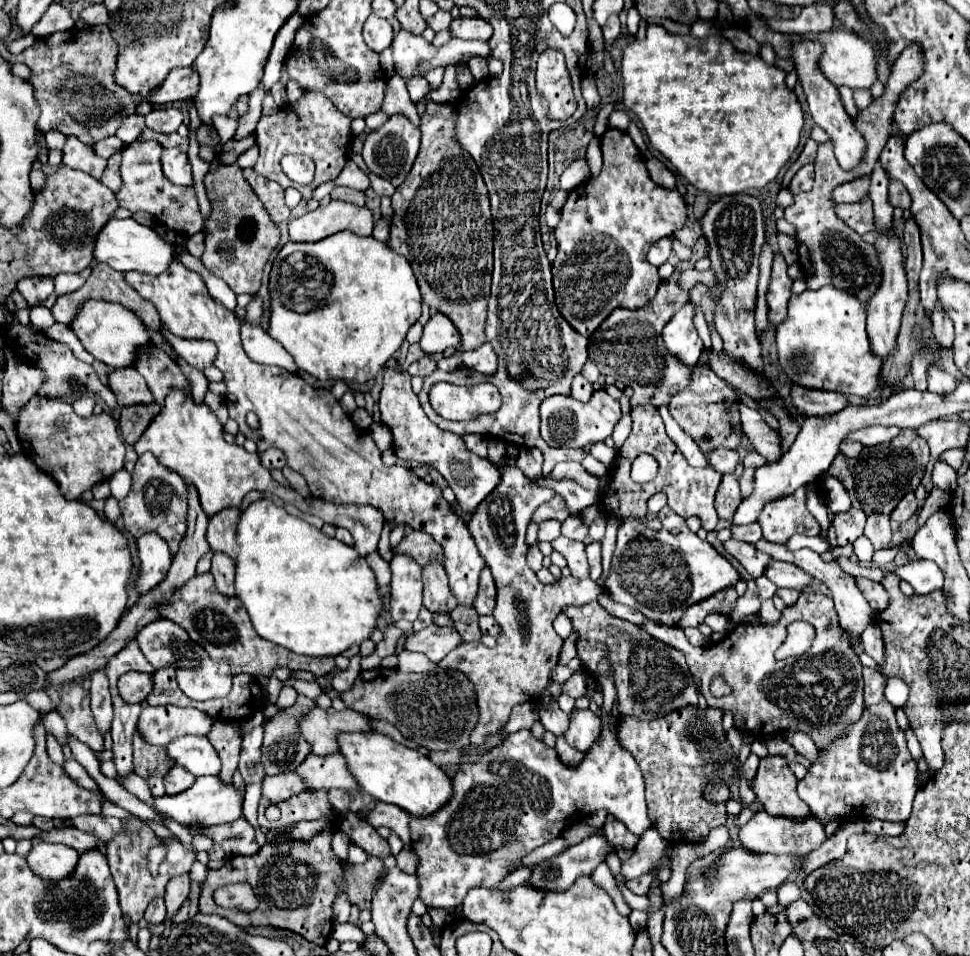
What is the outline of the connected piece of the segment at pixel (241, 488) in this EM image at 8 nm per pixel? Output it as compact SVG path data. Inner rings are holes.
M172 387L168 391L160 413L152 419L144 435L136 441L134 449L138 455L152 451L158 463L176 471L186 483L192 483L208 517L224 507L238 507L242 497L252 489L274 493L282 497L286 503L294 503L302 511L316 513L314 501L300 497L296 491L284 489L272 479L270 471L262 465L258 453L248 453L240 445L226 443L222 437L222 423L218 421L218 417L212 413L212 409L208 409L206 403L198 405L186 389Z

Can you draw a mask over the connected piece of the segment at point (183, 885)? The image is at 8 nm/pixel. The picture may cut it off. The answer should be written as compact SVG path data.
M180 875L180 877L172 879L172 881L166 885L164 901L166 901L166 907L168 907L168 915L170 915L170 917L174 917L174 913L180 909L180 905L182 905L184 899L188 897L188 891L190 891L188 875Z

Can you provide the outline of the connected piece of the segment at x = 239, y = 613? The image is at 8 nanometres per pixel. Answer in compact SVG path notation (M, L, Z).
M212 573L192 577L160 611L162 617L182 625L196 643L204 645L204 649L210 653L212 659L228 661L234 675L246 673L252 677L270 677L274 667L288 667L292 671L304 669L320 677L336 669L334 657L304 657L272 641L262 639L256 633L248 613L244 613L244 605L240 605L240 599L222 595L214 585Z

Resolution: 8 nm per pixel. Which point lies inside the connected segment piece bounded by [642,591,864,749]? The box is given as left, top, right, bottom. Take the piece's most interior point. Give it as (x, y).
(819, 693)

